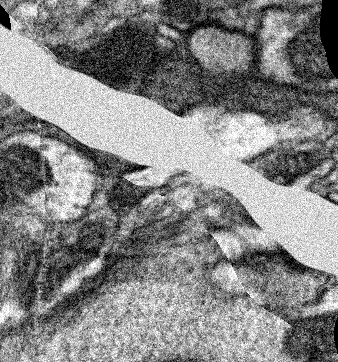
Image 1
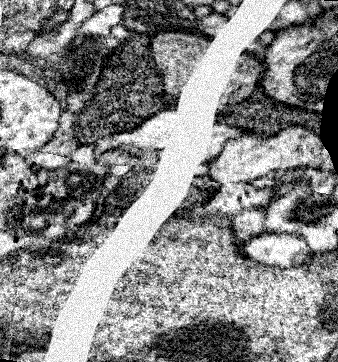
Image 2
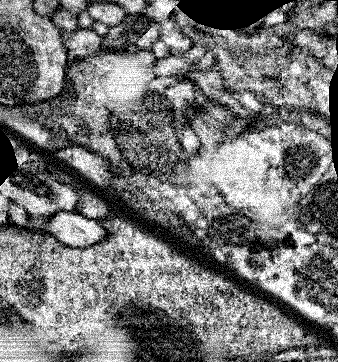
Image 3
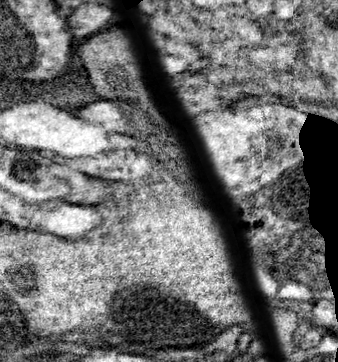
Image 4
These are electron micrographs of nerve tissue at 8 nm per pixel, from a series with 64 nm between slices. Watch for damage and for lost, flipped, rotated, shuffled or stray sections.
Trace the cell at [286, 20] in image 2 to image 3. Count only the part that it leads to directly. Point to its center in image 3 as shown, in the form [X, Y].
[45, 3]

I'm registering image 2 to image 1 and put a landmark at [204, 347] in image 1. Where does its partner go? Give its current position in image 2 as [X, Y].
[228, 318]

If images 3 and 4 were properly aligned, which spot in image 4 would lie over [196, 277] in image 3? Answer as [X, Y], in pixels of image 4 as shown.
[214, 261]

